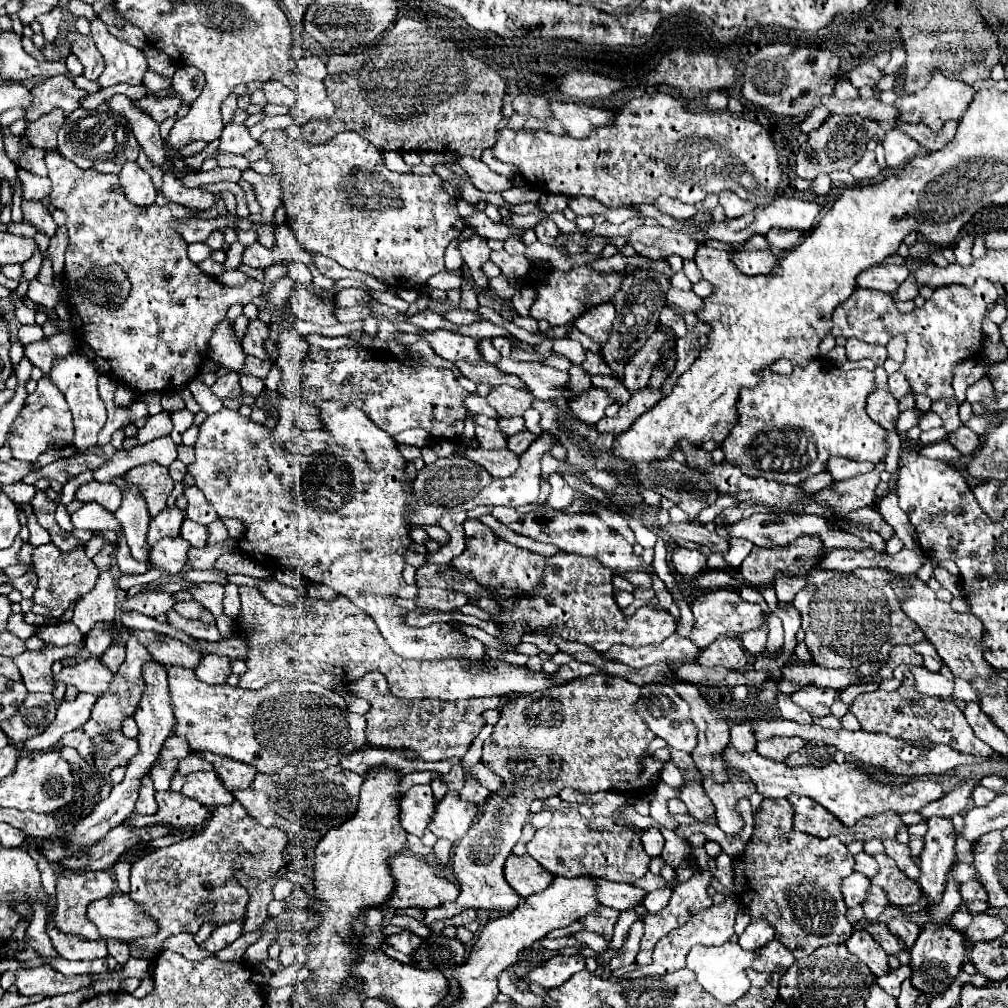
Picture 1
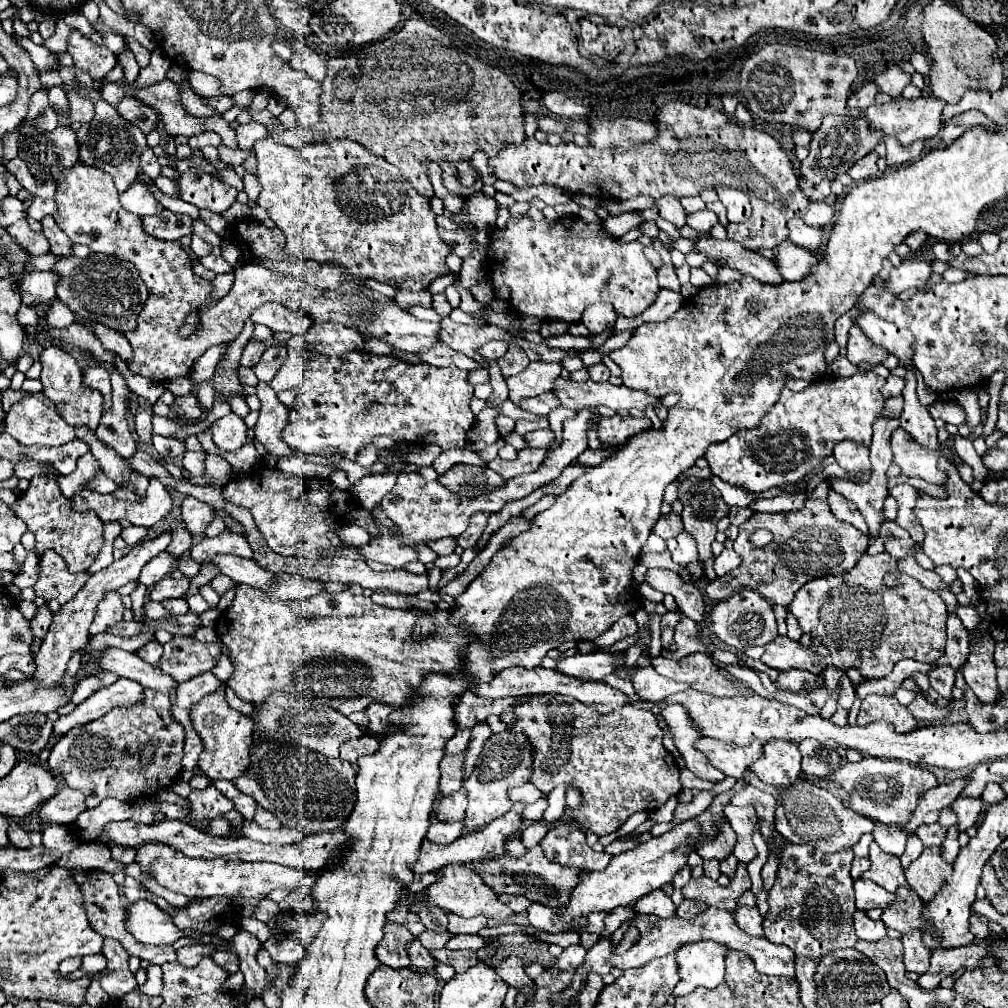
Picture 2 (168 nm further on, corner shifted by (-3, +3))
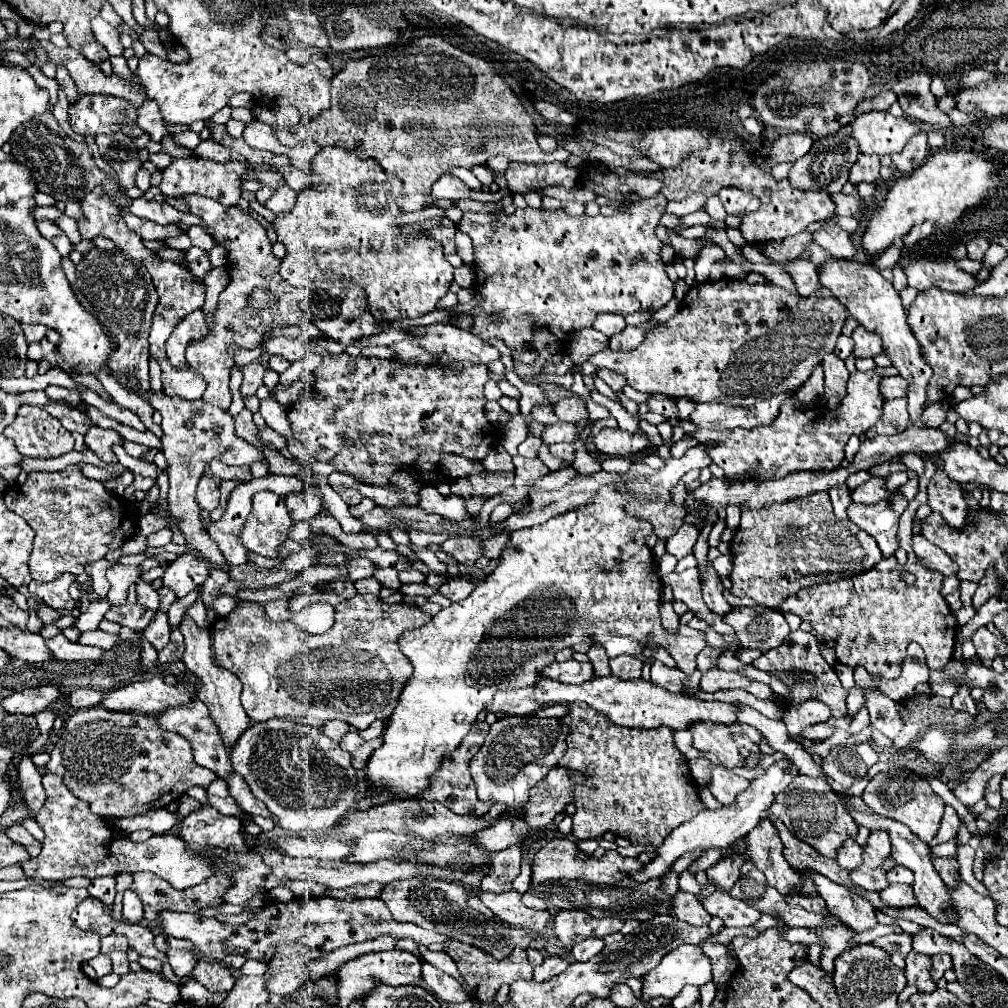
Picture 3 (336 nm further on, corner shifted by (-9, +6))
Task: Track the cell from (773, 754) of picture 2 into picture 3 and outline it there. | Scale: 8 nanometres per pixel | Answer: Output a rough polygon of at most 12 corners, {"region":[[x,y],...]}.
{"region":[[787,759],[751,779],[735,803],[703,809],[655,857],[625,873],[663,877],[687,851],[727,849],[769,811],[799,771]]}

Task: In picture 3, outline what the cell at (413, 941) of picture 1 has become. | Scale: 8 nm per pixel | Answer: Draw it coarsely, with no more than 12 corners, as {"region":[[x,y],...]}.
{"region":[[423,961],[425,985],[445,1003],[465,1001],[463,987]]}

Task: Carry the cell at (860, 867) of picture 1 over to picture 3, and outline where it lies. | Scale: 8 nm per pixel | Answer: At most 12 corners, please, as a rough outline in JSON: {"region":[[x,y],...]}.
{"region":[[845,841],[837,861],[849,871],[863,861],[863,847]]}

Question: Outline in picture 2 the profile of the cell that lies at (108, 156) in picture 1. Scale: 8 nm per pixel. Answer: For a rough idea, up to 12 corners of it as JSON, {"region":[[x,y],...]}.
{"region":[[111,104],[77,132],[81,162],[111,174],[137,180],[147,138]]}

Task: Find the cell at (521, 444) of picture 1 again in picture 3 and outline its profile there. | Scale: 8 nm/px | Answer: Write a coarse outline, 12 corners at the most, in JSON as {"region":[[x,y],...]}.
{"region":[[547,425],[541,433],[545,445],[573,443],[575,425]]}

